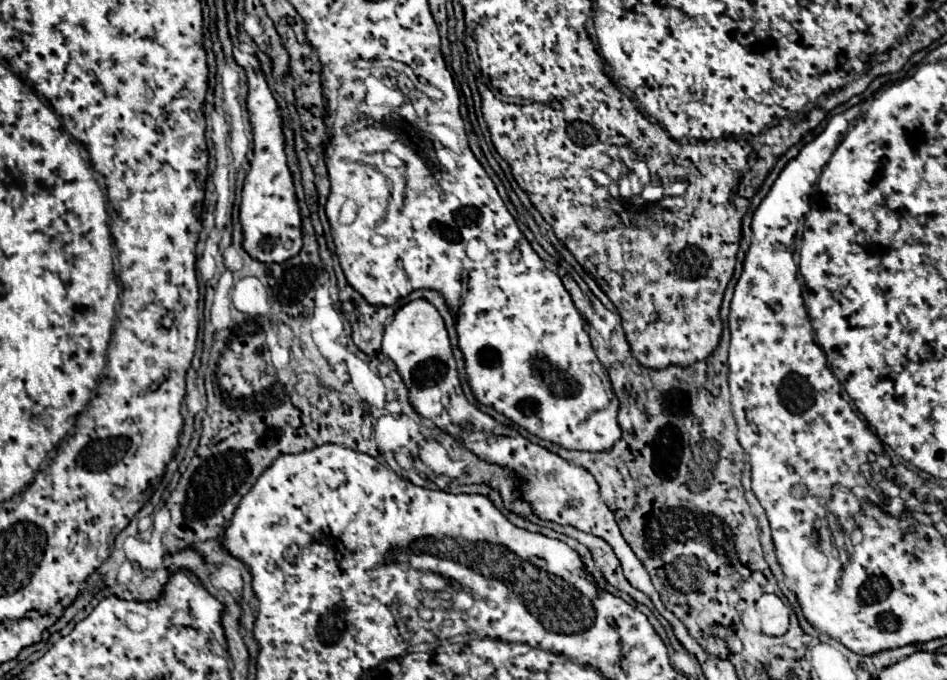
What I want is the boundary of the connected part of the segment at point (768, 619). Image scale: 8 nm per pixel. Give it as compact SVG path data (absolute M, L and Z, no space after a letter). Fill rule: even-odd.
M763 594L755 608L761 616L761 632L767 636L783 636L789 628L789 610L775 594Z

